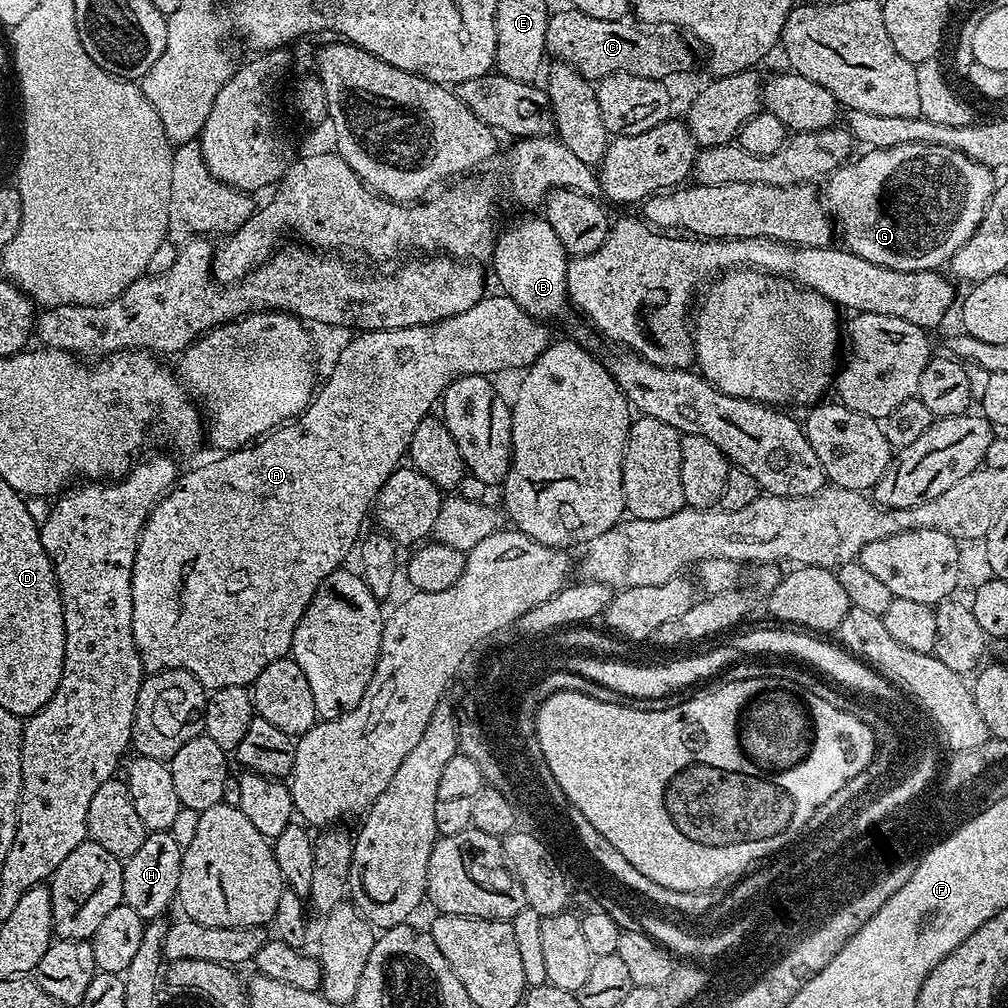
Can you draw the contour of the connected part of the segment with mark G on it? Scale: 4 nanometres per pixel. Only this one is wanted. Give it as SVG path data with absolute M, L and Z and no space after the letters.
M907 144L893 148L873 148L827 177L826 207L835 227L844 235L843 247L890 270L930 272L940 270L952 255L972 237L982 222L982 214L992 197L993 169L950 146Z

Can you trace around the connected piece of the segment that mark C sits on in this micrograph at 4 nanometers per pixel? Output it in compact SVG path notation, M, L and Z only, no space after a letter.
M565 6L561 12L553 11L549 15L544 47L553 61L569 64L574 70L578 70L578 74L593 82L619 72L634 74L638 78L667 81L668 76L675 72L688 72L695 66L696 56L688 49L687 43L689 41L685 33L670 24L644 27L628 18L590 18L574 7Z

